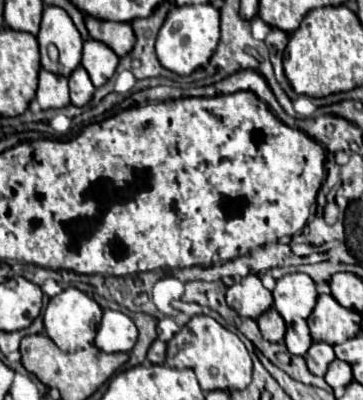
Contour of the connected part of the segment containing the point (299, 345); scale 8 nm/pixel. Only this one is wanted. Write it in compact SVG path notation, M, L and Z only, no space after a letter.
M298 319L294 323L288 325L286 329L286 347L288 351L294 355L294 353L306 353L312 345L312 339L310 339L310 333L308 333L308 325L304 319Z

